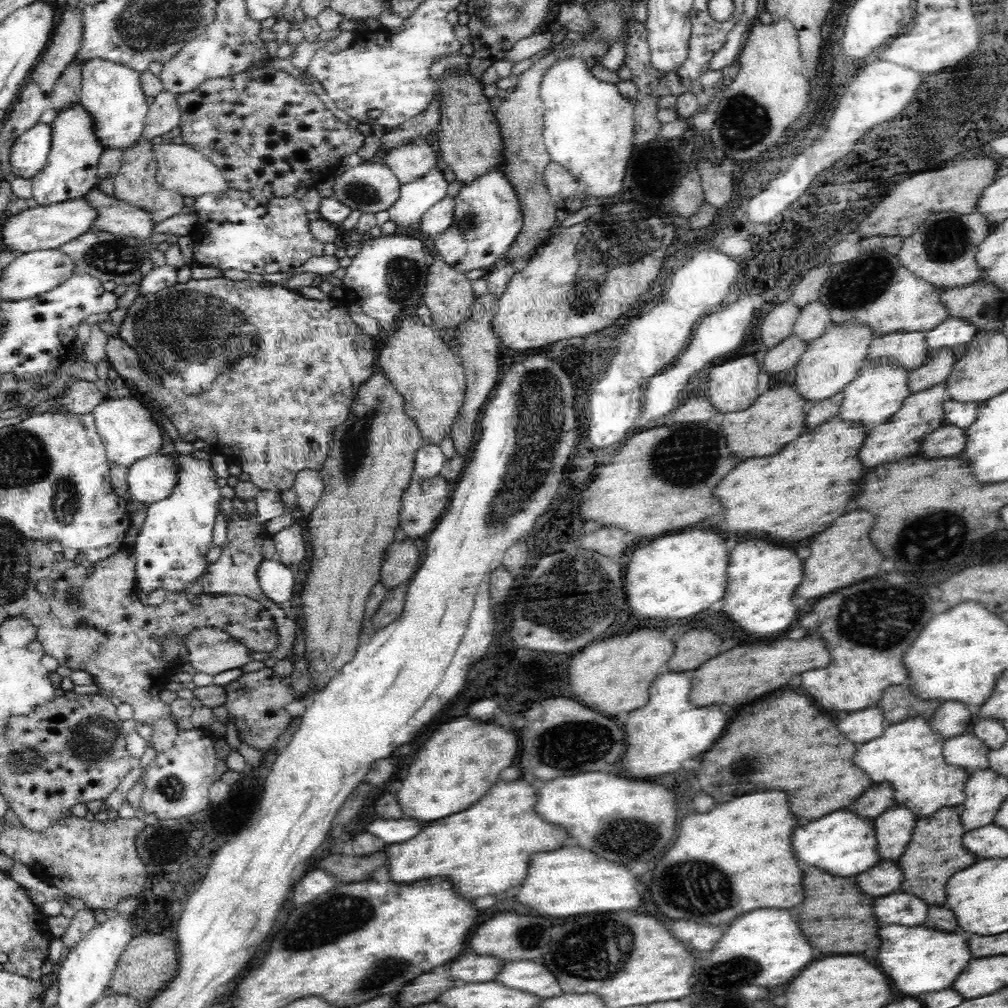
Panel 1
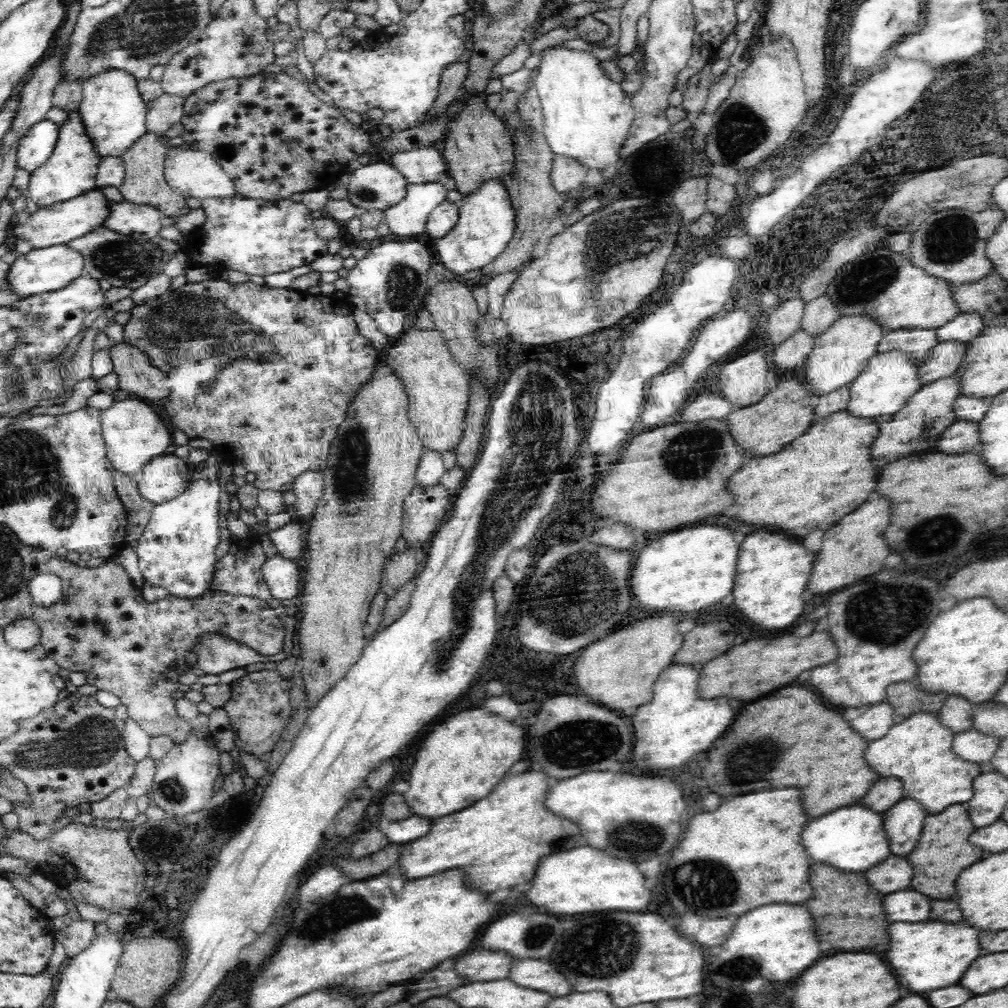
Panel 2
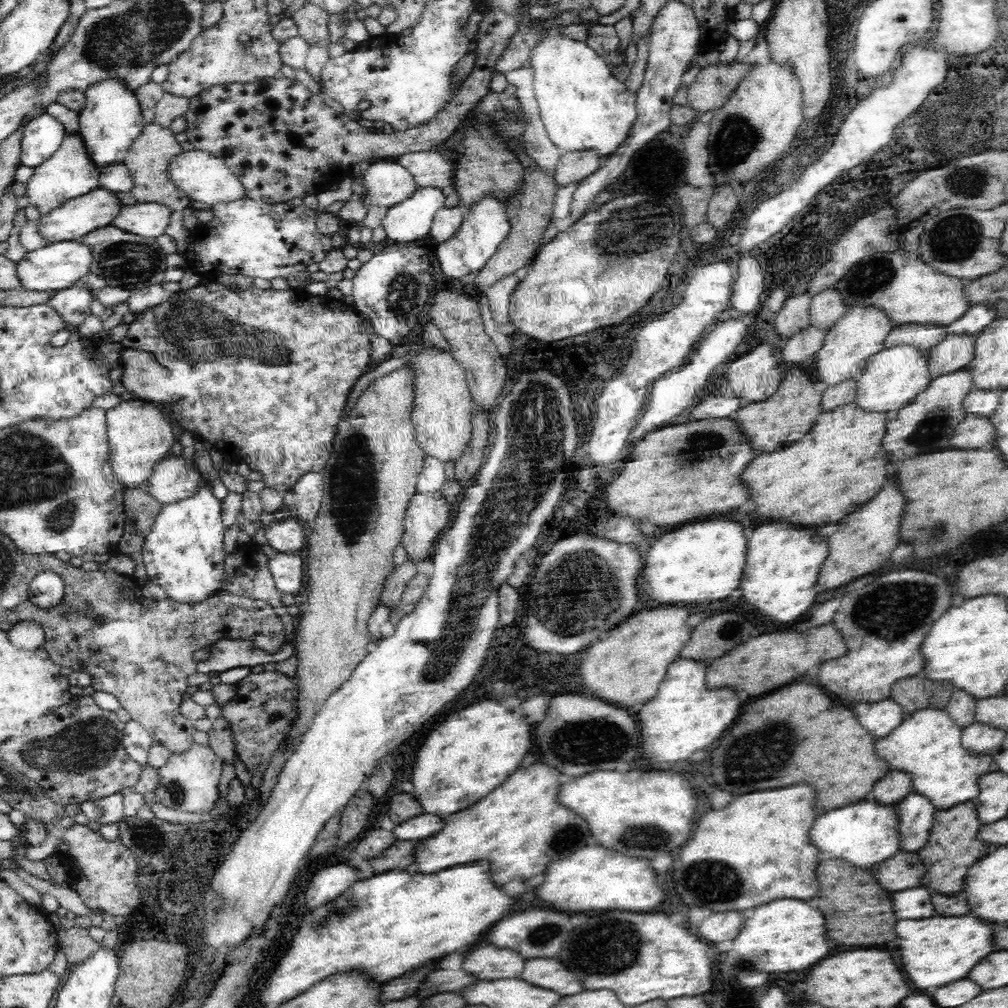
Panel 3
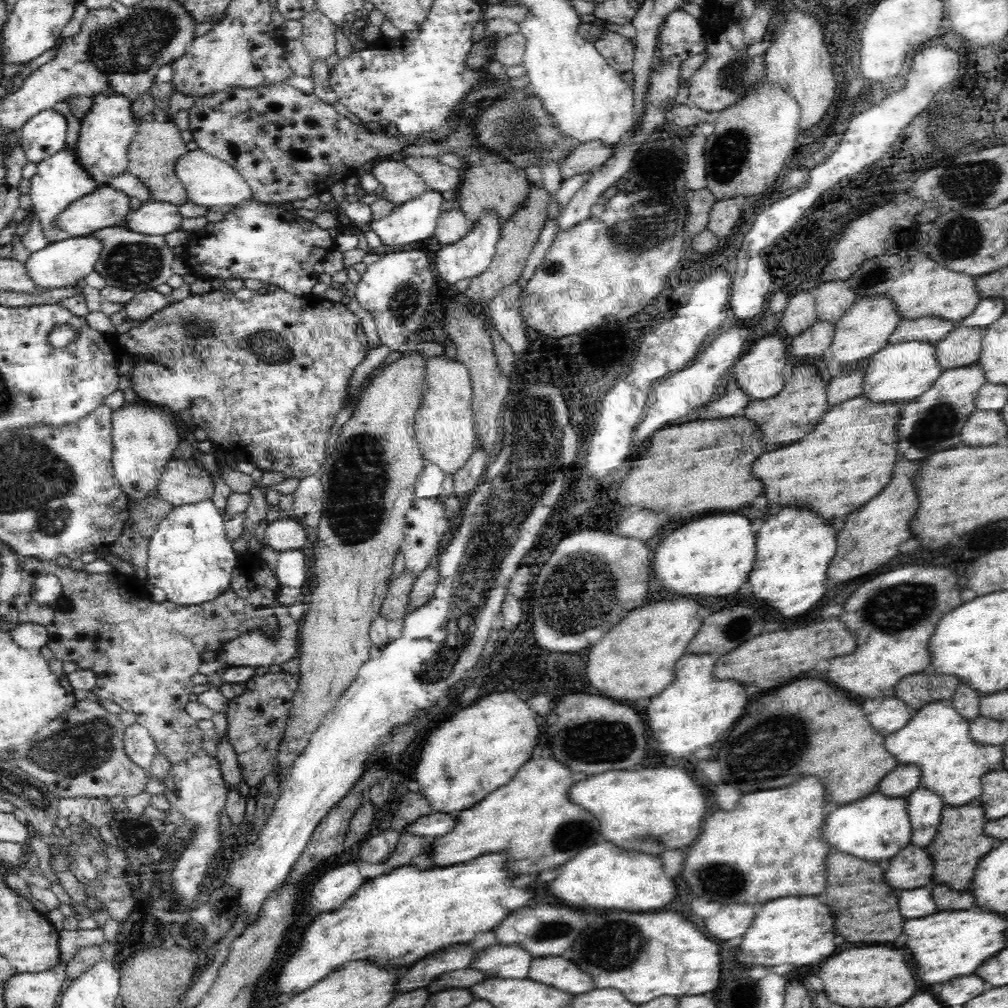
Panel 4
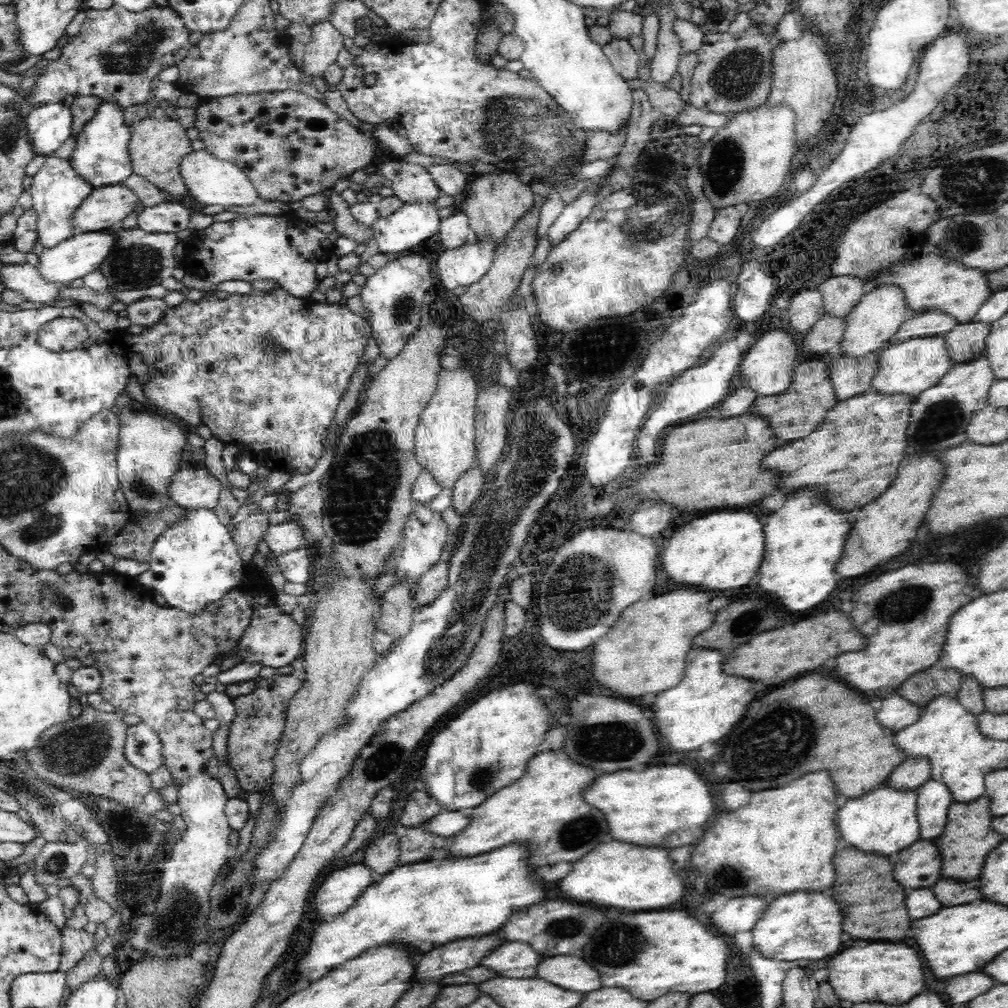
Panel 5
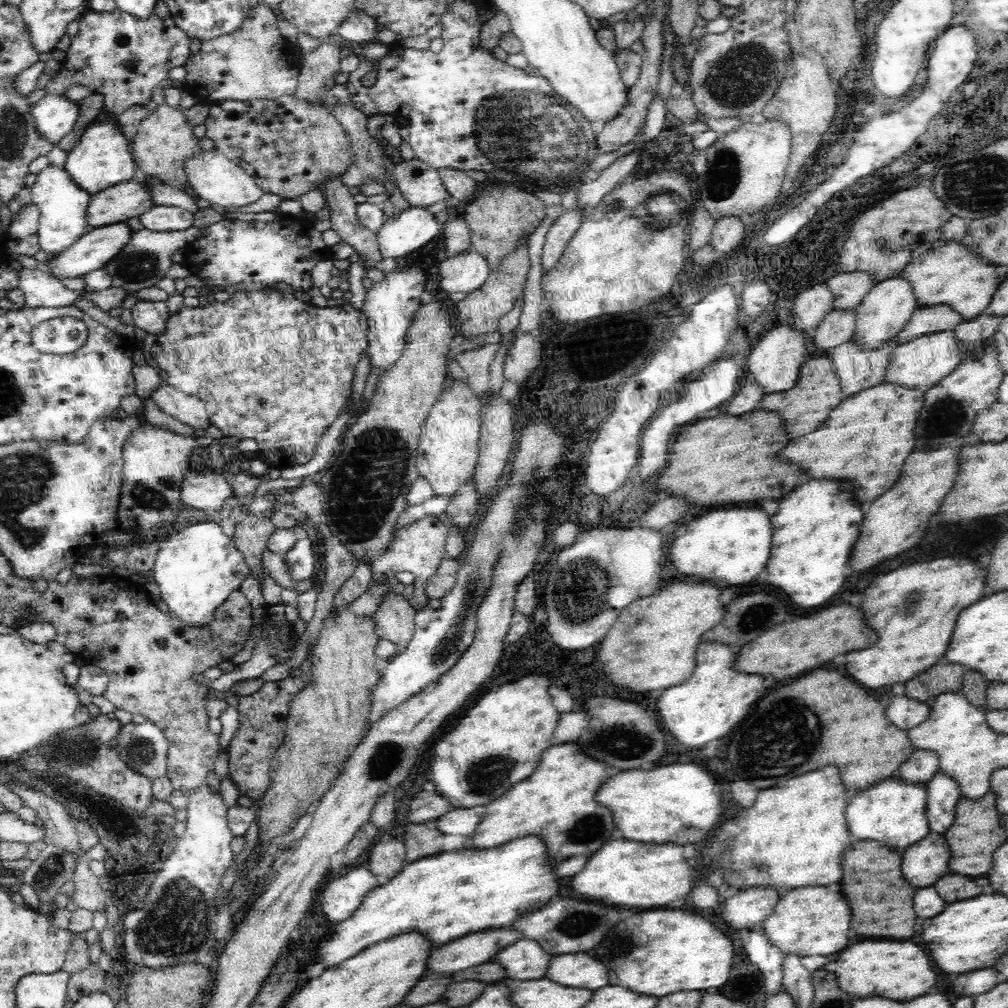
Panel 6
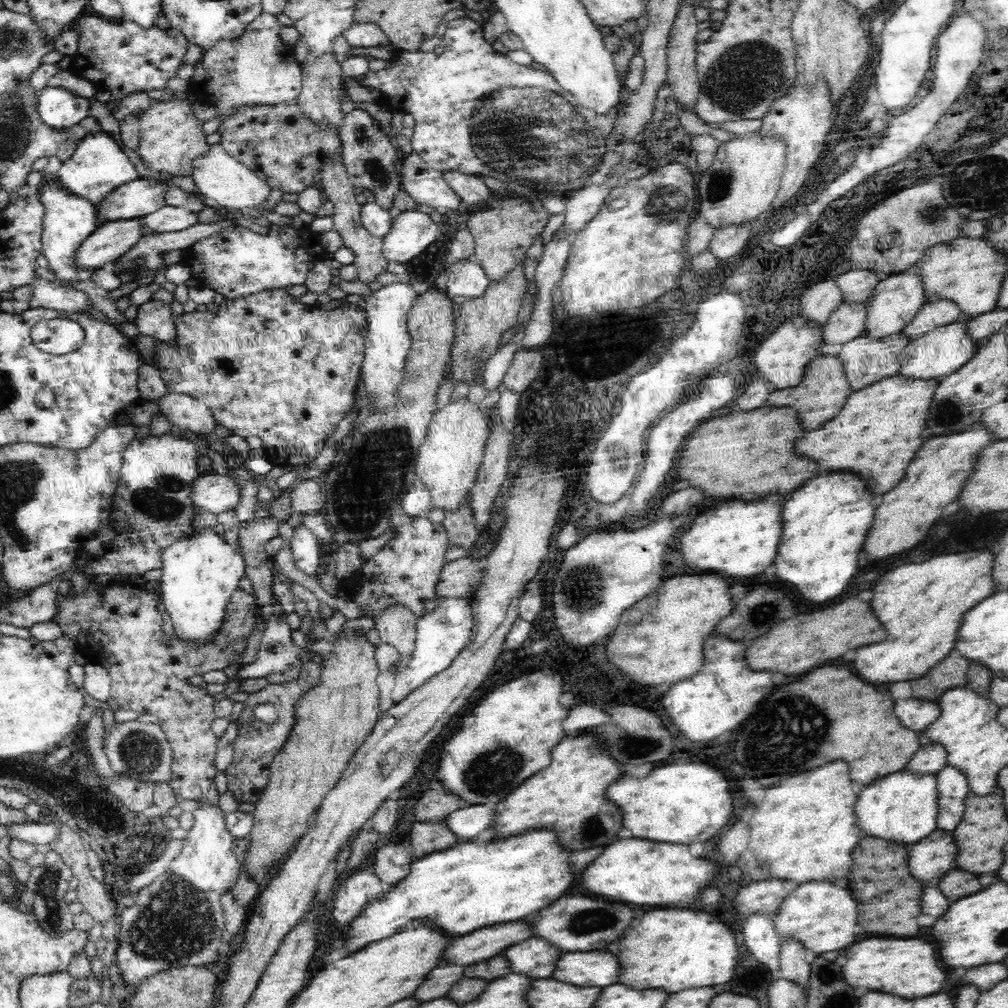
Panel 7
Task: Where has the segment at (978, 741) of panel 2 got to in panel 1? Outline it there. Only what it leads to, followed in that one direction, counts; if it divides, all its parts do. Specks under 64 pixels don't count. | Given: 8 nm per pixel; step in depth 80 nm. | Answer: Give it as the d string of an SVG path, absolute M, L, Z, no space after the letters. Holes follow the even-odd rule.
M964 732L946 739L942 751L944 761L948 765L964 767L968 774L980 769L988 769L988 755L992 752L973 732Z

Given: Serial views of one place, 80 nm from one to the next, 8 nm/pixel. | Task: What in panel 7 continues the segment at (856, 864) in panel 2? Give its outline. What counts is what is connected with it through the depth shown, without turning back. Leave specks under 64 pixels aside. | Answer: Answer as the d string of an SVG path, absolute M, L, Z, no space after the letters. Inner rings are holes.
M908 769L889 774L864 786L856 798L853 818L863 836L911 846L936 830L936 775L918 774Z

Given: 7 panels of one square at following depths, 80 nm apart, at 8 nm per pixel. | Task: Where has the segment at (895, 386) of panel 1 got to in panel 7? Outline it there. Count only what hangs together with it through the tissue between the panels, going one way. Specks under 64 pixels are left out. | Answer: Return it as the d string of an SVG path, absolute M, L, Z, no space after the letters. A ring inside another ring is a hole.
M961 313L956 322L935 328L931 332L924 334L924 336L910 341L904 346L904 350L900 354L900 366L897 367L896 374L901 374L911 379L941 379L956 372L960 366L964 366L964 363L972 358L978 348L978 346L974 345L974 339L966 331L970 320L971 317Z

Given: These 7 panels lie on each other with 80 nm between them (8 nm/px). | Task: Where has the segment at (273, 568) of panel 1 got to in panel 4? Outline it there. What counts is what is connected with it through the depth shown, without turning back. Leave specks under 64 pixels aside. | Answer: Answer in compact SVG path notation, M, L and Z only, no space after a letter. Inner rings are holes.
M304 549L280 553L275 564L275 571L280 587L292 586L292 588L298 588L304 586L306 576L308 576Z

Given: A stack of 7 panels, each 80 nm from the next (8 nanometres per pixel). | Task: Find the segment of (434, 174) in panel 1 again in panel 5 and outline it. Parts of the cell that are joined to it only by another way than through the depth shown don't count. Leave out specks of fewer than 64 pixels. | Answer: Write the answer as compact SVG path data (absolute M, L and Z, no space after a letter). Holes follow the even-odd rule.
M434 202L404 203L391 215L377 218L371 229L379 252L385 255L412 252L414 246L436 238L441 220Z

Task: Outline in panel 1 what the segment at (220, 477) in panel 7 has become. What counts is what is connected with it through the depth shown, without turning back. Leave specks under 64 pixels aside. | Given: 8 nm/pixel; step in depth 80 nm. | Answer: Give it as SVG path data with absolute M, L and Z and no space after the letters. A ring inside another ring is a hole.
M152 454L128 468L128 489L136 502L152 505L169 498L177 484L177 462L166 454Z

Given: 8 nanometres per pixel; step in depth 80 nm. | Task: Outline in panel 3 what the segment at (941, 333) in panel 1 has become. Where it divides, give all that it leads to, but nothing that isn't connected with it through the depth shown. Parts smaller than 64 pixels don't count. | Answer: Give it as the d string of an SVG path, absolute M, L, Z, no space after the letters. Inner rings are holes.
M984 303L972 305L958 320L946 326L947 335L970 334L978 336L996 316L996 307Z

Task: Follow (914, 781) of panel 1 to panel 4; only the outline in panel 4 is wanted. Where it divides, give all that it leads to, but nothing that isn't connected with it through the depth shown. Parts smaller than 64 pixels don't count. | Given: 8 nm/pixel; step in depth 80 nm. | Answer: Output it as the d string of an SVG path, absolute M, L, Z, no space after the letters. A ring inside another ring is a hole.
M936 701L913 712L911 718L900 727L900 730L895 730L884 738L884 748L897 764L918 765L922 769L919 786L940 797L944 806L962 806L972 802L981 795L981 778L989 772L1004 770L1004 764L1001 764L1004 745L980 745L980 743L972 741L970 722L956 711L951 701Z

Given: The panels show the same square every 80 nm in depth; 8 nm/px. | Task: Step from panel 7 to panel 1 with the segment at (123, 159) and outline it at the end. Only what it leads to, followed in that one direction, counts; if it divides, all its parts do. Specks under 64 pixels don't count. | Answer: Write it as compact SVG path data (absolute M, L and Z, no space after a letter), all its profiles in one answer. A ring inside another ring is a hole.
M90 59L81 67L81 94L79 103L92 116L95 135L102 146L126 150L131 147L144 130L149 105L141 87L140 73L122 63L112 63L106 59Z

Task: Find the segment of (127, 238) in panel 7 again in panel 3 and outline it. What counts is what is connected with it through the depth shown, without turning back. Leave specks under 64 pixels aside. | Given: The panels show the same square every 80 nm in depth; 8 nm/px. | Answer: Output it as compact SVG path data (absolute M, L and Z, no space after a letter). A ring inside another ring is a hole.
M82 241L50 242L45 247L26 253L24 258L17 262L18 287L32 292L66 290L91 271L92 262L92 249L88 249L88 245Z

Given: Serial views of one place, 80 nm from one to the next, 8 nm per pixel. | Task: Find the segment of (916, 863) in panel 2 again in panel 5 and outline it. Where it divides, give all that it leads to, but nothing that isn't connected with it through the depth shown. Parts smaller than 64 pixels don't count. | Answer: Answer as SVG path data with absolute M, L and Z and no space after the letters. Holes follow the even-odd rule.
M988 796L976 798L974 802L953 802L952 806L949 806L948 822L945 823L942 834L934 839L936 848L940 849L941 877L963 883L978 879L980 870L984 868L986 856L1004 840L1004 836L992 829L993 817Z

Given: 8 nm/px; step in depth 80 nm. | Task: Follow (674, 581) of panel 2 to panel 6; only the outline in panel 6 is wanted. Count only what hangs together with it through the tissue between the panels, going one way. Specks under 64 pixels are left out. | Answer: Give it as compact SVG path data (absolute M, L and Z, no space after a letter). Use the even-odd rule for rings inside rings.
M760 507L720 508L696 518L688 524L688 532L678 536L672 546L672 562L676 570L694 580L712 580L716 584L748 584L768 562L772 546L772 524L770 514Z

